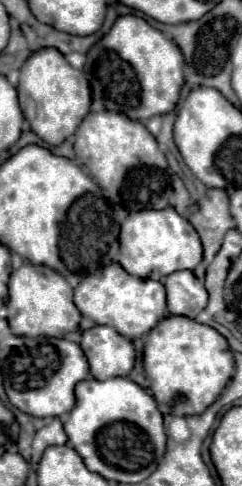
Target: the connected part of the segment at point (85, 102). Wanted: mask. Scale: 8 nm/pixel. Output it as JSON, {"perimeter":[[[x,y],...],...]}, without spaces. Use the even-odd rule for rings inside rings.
{"perimeter":[[[55,48],[37,50],[27,58],[27,62],[21,66],[17,94],[19,106],[25,120],[31,124],[31,130],[51,146],[59,146],[63,140],[73,136],[79,122],[89,114],[91,106],[91,90],[85,72],[73,68]]]}

